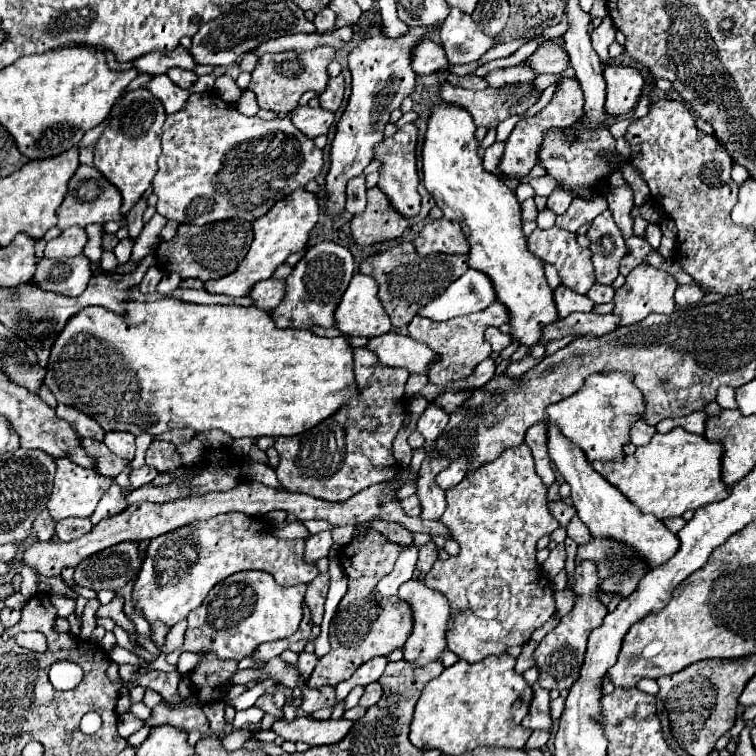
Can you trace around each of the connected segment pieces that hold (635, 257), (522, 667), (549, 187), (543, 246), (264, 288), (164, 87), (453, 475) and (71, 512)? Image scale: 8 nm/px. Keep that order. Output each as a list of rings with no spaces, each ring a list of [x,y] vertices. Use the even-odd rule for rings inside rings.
[[[637,235],[629,237],[629,239],[625,241],[625,245],[627,245],[629,253],[627,253],[627,257],[623,259],[623,263],[621,263],[621,273],[623,273],[623,275],[627,275],[635,265],[641,265],[641,263],[649,257],[649,253],[653,251],[653,247],[649,245],[649,241],[647,241],[645,237],[637,237]]]
[[[529,641],[527,645],[523,645],[523,653],[519,655],[517,665],[515,665],[515,671],[517,671],[519,675],[523,675],[527,669],[535,667],[535,661],[533,661],[533,651],[535,651],[535,647],[537,647],[535,641]]]
[[[537,177],[537,179],[531,179],[529,181],[529,185],[535,189],[535,195],[537,197],[549,197],[551,195],[551,191],[555,191],[555,181],[551,179],[551,177]]]
[[[559,227],[535,229],[527,237],[529,249],[535,257],[555,265],[561,283],[577,293],[587,293],[595,283],[595,269],[591,263],[591,251],[579,247],[575,233]]]
[[[265,279],[265,281],[259,281],[253,285],[253,289],[249,291],[249,297],[253,299],[253,305],[257,309],[271,311],[283,299],[283,287],[285,287],[285,281]]]
[[[155,75],[153,81],[147,83],[147,89],[163,103],[167,115],[177,113],[187,103],[189,93],[191,93],[191,91],[181,89],[179,85],[171,83],[171,79],[167,79],[167,75]]]
[[[459,457],[455,463],[451,463],[445,471],[441,471],[435,479],[435,485],[439,485],[441,489],[451,489],[455,487],[459,481],[465,479],[465,473],[467,473],[467,459],[465,457]]]
[[[63,457],[57,459],[55,487],[49,497],[47,509],[55,521],[65,517],[91,517],[99,499],[111,487],[113,477],[85,471]]]

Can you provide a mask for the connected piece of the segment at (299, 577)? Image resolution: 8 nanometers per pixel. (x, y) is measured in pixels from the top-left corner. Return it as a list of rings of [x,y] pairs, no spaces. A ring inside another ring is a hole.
[[[232,511],[203,523],[193,523],[191,527],[181,527],[179,531],[171,531],[171,535],[159,535],[149,543],[143,567],[133,585],[131,597],[135,611],[149,623],[161,621],[167,627],[173,627],[185,619],[189,611],[199,607],[219,581],[247,569],[267,571],[283,587],[311,583],[319,573],[317,567],[307,567],[303,563],[305,541],[283,541],[265,533],[267,529],[265,521]]]

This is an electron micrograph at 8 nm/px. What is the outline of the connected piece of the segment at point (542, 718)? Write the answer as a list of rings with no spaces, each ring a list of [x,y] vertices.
[[[539,683],[533,685],[533,701],[527,717],[523,719],[523,727],[531,731],[551,731],[553,719],[551,719],[551,699],[549,691],[543,689]]]

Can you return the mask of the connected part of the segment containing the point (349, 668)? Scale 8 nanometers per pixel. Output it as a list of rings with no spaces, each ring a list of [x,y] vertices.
[[[369,529],[361,539],[349,543],[341,549],[339,559],[349,579],[349,589],[339,603],[339,609],[331,621],[329,643],[331,651],[323,655],[307,679],[309,689],[321,689],[323,685],[337,685],[365,661],[377,655],[389,655],[407,641],[407,631],[411,631],[411,611],[399,599],[381,599],[375,591],[379,577],[387,575],[395,567],[399,551],[405,549],[399,543],[391,543],[379,531]]]

